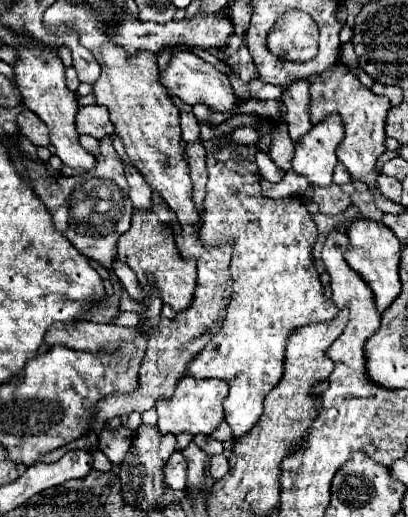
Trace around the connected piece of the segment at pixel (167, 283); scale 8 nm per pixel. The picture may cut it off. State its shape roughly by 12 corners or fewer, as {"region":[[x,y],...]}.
{"region":[[164,202],[134,212],[118,260],[154,274],[174,312],[190,304],[196,264],[182,258]]}

